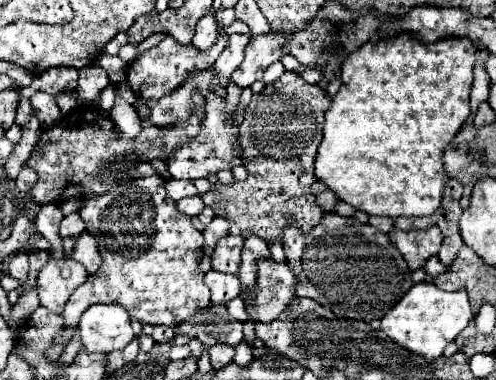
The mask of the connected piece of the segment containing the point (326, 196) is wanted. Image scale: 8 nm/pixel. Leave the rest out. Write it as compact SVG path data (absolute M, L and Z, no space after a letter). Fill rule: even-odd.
M332 191L318 193L318 195L316 195L316 199L318 199L318 205L320 205L320 209L322 209L324 213L332 211L332 209L334 209L334 205L338 203L338 197L336 197Z

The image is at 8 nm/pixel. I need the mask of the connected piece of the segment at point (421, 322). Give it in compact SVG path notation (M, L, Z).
M416 283L388 315L382 319L382 331L400 347L408 349L410 353L416 353L424 357L428 363L438 359L448 343L452 343L458 333L470 323L472 319L470 301L466 295L466 289L448 293L438 289L432 283Z

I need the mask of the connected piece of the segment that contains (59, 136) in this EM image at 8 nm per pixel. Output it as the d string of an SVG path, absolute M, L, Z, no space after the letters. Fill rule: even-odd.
M196 91L196 95L192 95L192 111L186 121L176 121L168 127L154 127L148 119L140 119L142 131L138 133L138 137L122 139L116 131L114 121L110 119L110 113L100 105L88 105L84 111L82 107L78 107L74 113L62 117L52 127L42 129L42 137L36 143L30 159L26 161L26 165L38 173L38 181L30 189L28 197L36 205L60 205L70 197L88 199L108 193L114 185L122 185L140 177L160 175L152 167L152 161L168 161L176 153L176 149L188 143L200 131L204 113L206 99Z

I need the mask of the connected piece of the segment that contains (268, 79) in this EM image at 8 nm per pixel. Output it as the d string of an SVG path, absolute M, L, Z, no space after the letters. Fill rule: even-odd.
M278 61L278 63L274 63L274 65L270 65L268 69L266 69L266 73L264 73L264 77L262 77L262 81L264 83L274 83L282 73L284 73L286 69L284 69L284 65Z

